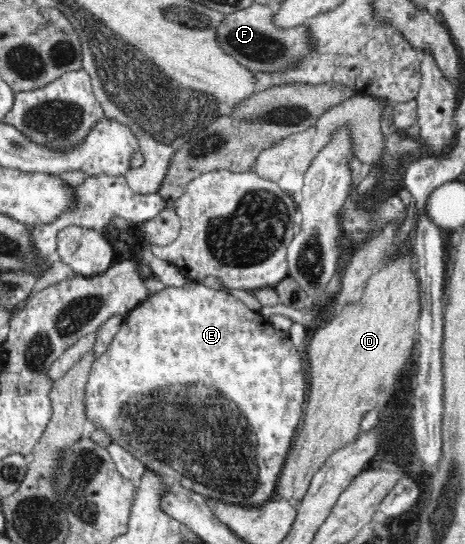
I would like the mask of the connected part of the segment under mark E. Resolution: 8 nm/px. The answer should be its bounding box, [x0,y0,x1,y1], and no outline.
[82,279,306,505]

